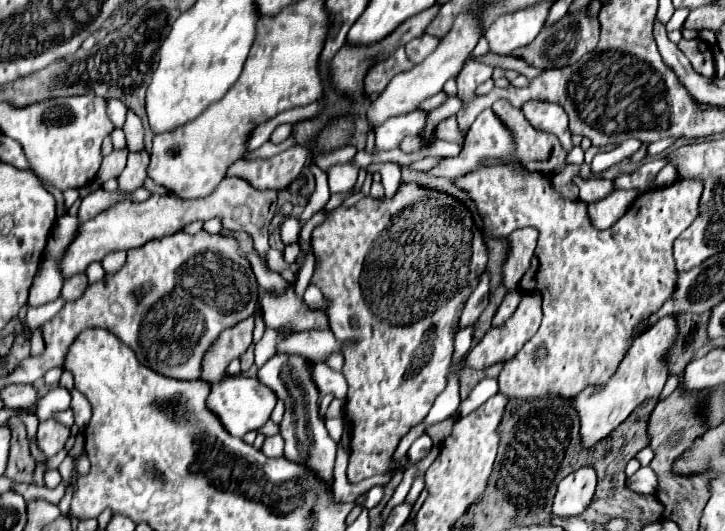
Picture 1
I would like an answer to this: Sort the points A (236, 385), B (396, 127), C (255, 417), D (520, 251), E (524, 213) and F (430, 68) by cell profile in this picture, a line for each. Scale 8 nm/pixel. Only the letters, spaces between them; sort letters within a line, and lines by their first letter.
A C
B
D
E
F

